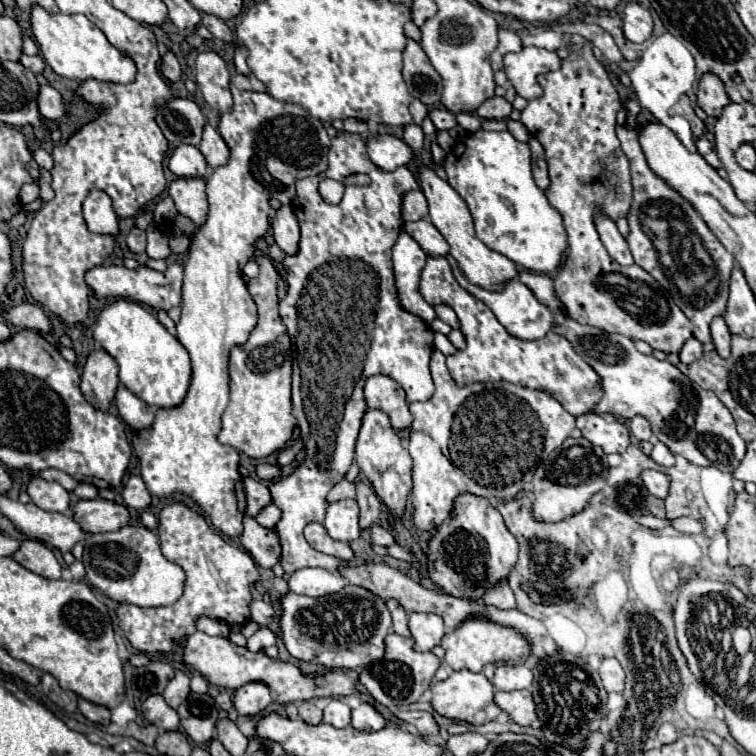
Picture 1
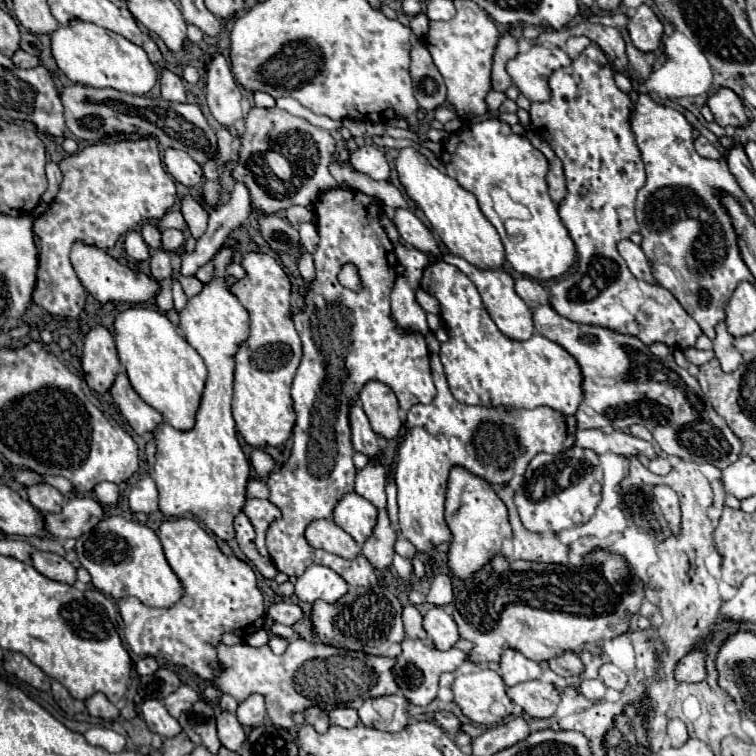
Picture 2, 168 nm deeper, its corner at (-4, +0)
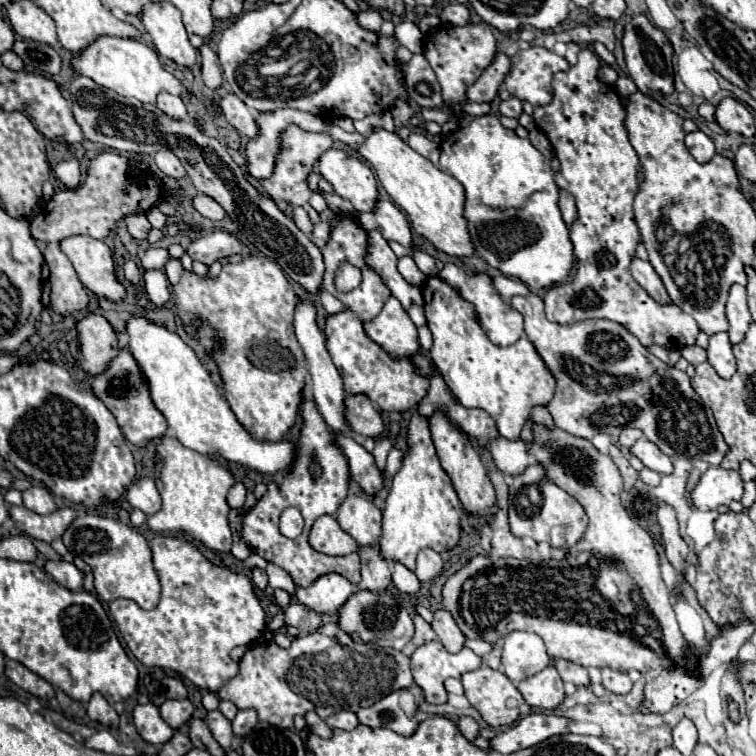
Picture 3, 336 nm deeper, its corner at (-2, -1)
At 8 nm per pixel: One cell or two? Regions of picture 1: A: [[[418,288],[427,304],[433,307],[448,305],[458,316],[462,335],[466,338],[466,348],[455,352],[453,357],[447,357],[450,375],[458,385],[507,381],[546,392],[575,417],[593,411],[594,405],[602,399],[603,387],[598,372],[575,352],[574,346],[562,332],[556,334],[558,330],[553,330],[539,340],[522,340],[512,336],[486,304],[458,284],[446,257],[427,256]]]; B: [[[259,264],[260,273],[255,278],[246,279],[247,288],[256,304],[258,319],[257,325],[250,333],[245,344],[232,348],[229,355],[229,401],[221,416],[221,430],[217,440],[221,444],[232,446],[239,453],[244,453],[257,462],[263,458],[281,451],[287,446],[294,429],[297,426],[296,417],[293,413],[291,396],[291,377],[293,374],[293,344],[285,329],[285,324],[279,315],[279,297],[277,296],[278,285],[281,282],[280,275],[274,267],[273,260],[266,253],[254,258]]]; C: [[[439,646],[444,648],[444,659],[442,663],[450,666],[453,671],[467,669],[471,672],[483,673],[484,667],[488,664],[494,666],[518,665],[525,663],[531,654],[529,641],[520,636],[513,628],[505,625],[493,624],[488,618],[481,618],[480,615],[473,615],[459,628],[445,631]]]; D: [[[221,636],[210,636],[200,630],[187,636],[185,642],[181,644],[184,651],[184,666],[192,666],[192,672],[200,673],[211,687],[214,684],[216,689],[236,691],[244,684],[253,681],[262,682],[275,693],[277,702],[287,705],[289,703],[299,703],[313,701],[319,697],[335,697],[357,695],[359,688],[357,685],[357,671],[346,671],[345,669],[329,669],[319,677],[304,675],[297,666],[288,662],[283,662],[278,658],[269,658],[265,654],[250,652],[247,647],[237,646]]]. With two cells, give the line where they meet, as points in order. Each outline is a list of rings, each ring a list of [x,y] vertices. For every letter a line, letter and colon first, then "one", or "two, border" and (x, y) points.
A: one
B: one
C: one
D: one

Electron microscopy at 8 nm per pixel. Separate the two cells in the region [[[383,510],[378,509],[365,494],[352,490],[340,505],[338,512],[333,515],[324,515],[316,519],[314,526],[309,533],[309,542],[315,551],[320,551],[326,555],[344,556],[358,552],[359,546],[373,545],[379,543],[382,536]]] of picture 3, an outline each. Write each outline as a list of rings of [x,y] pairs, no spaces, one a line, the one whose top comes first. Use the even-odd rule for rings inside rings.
[[[352,490],[335,514],[343,531],[358,543],[358,546],[379,543],[382,536],[383,510],[378,509],[365,494]]]
[[[333,515],[316,519],[309,533],[309,542],[315,551],[331,556],[350,555],[359,549],[358,543],[341,529]]]

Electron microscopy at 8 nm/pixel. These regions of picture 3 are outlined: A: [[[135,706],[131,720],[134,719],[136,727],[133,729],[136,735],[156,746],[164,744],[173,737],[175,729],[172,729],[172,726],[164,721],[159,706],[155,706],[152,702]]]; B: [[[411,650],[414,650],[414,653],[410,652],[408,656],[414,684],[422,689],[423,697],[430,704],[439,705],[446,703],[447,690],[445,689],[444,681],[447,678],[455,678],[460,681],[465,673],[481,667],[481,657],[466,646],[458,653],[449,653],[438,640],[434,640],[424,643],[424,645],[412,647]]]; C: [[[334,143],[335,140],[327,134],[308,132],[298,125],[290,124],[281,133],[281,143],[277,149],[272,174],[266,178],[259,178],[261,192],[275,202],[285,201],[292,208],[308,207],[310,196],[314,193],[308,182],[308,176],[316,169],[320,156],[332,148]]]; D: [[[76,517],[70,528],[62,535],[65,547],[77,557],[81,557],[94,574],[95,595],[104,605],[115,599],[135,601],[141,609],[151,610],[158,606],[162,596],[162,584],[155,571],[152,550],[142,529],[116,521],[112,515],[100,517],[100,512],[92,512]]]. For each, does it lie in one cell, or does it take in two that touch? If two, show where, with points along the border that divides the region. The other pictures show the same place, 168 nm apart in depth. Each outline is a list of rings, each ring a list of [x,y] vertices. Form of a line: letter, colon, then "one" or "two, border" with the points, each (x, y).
A: one
B: one
C: one
D: one

